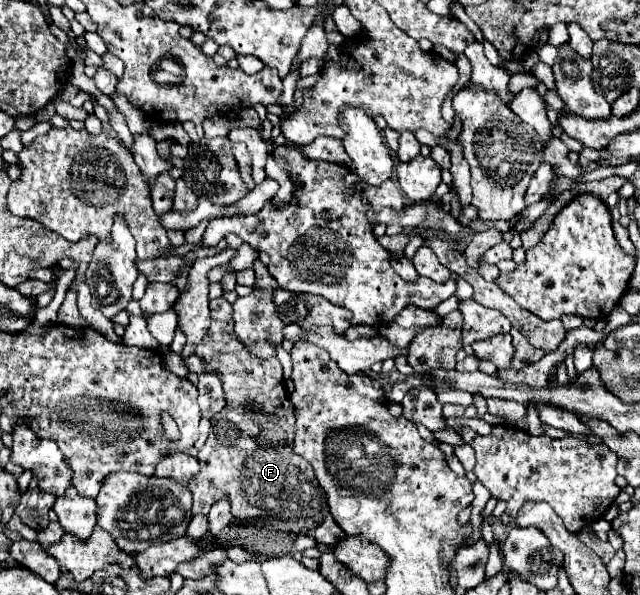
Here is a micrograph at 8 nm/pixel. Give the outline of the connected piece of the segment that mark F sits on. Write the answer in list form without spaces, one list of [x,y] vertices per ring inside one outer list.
[[[216,298],[210,302],[210,312],[212,312],[212,326],[206,334],[206,338],[194,346],[186,344],[182,350],[182,358],[196,354],[198,358],[204,360],[206,372],[216,374],[226,392],[226,408],[222,408],[220,414],[216,414],[210,424],[210,436],[206,444],[198,450],[198,462],[200,462],[200,472],[194,474],[188,482],[188,490],[192,492],[192,514],[208,514],[212,504],[228,498],[232,506],[232,516],[236,520],[254,520],[254,518],[264,518],[264,520],[280,520],[284,532],[292,534],[308,534],[316,536],[322,544],[336,544],[338,538],[344,534],[340,526],[336,526],[332,514],[328,512],[326,496],[324,490],[320,488],[312,466],[296,456],[292,452],[292,442],[294,442],[294,406],[288,398],[288,392],[284,388],[284,378],[282,378],[282,366],[278,358],[258,358],[252,356],[246,346],[238,340],[234,334],[234,320],[232,320],[232,306],[224,298]]]

